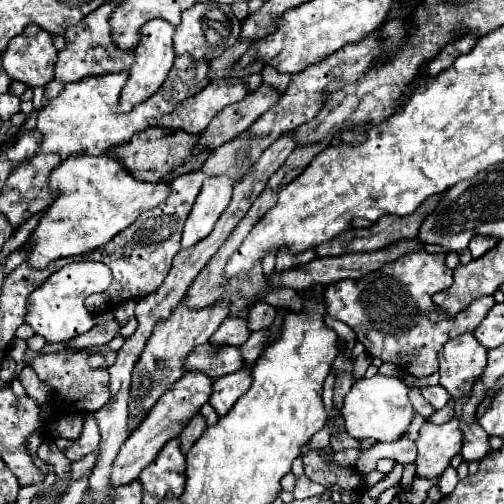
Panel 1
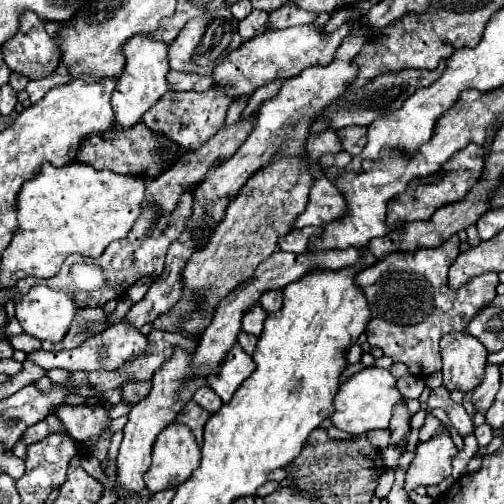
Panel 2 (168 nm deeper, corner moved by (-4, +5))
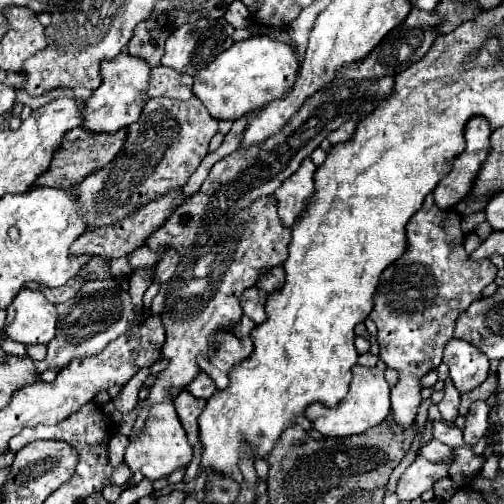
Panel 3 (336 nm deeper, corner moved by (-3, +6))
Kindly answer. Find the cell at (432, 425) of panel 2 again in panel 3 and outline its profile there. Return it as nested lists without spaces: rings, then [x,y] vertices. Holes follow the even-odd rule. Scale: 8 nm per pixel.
[[[433,421],[433,435],[435,439],[439,439],[441,443],[457,449],[463,445],[463,435],[461,429],[457,429],[455,425],[447,425],[447,423],[437,423]]]

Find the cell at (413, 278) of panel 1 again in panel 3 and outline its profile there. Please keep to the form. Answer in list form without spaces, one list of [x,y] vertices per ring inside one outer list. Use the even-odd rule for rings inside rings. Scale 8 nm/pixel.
[[[431,193],[425,197],[421,209],[411,217],[407,223],[407,251],[403,257],[397,259],[397,283],[385,283],[385,289],[379,289],[375,295],[375,307],[369,313],[369,319],[377,325],[377,343],[381,347],[379,359],[387,363],[387,367],[399,373],[399,381],[391,387],[391,407],[395,421],[407,429],[417,415],[417,407],[421,403],[421,377],[437,369],[443,357],[443,349],[447,341],[453,337],[455,321],[463,309],[467,309],[475,299],[481,297],[485,285],[489,285],[495,275],[497,267],[487,261],[471,261],[469,253],[463,249],[465,235],[461,231],[461,215],[457,211],[441,211]]]

